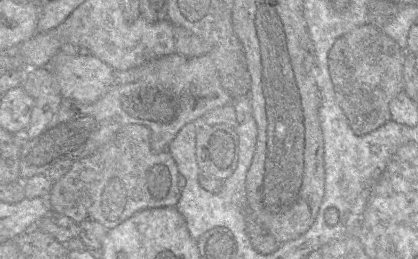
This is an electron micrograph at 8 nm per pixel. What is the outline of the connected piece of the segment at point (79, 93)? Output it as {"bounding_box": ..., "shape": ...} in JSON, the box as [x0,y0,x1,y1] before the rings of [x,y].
{"bounding_box":[45,50,114,104],"shape":[[[59,50],[45,67],[53,74],[63,98],[83,104],[103,97],[114,79],[114,70],[87,52],[72,56]]]}

